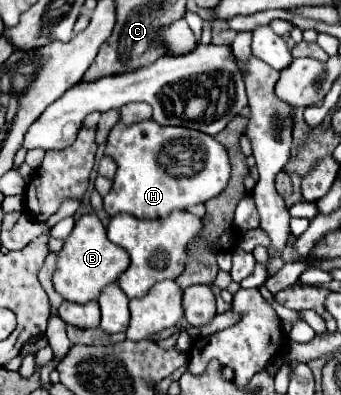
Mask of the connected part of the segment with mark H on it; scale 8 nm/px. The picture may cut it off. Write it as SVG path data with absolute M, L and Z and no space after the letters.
M152 119L130 127L118 123L108 135L106 155L118 163L114 185L104 197L108 215L130 213L140 219L166 217L174 209L206 203L230 179L230 159L214 137L186 127L158 125Z

